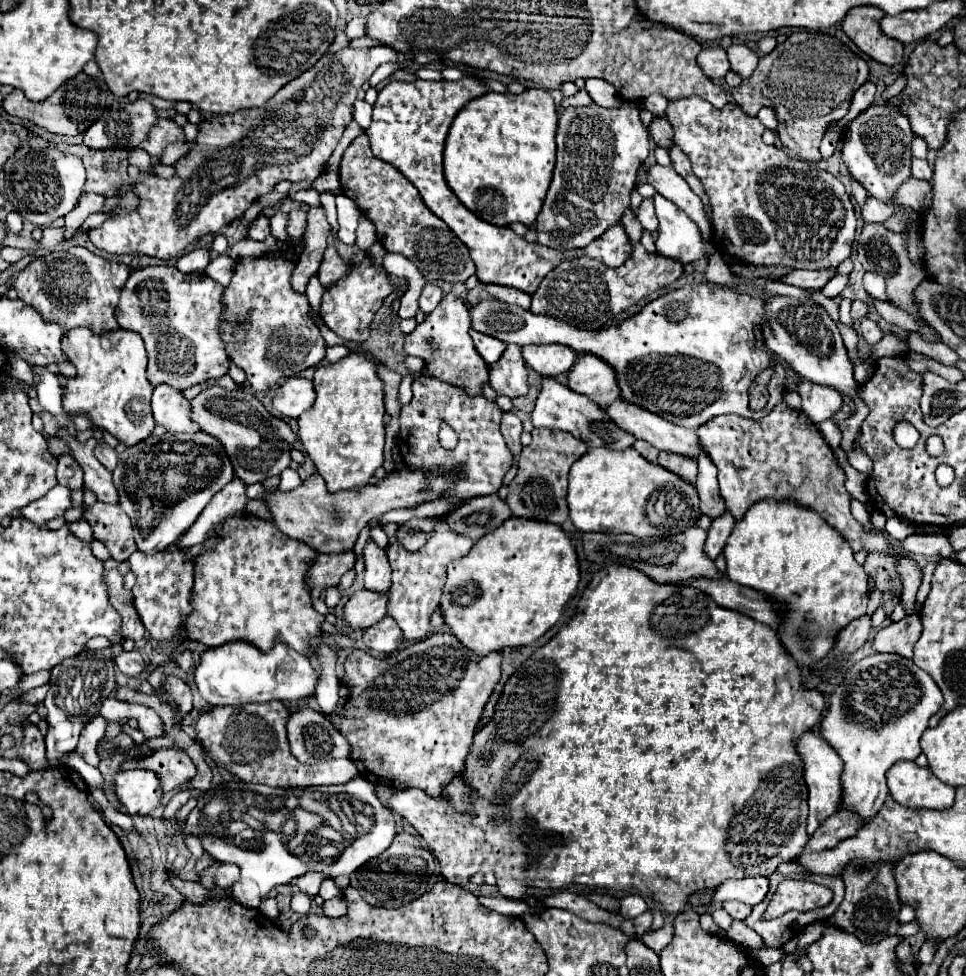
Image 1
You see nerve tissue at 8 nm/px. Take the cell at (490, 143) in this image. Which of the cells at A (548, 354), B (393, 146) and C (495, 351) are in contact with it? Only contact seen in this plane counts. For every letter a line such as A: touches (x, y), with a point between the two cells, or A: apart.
A: apart
B: touches (446, 179)
C: apart

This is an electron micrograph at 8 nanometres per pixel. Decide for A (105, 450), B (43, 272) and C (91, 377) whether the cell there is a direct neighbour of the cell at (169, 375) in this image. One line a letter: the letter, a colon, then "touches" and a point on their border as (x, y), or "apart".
A: apart
B: touches (119, 299)
C: touches (145, 350)

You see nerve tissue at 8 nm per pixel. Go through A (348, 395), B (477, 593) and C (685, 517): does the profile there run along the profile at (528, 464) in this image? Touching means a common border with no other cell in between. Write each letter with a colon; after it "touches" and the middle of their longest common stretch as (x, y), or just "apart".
A: apart
B: touches (536, 520)
C: touches (567, 481)

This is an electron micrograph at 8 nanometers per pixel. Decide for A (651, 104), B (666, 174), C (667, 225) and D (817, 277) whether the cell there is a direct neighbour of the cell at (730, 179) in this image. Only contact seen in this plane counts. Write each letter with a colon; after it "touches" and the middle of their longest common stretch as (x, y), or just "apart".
A: touches (666, 109)
B: touches (711, 227)
C: touches (714, 244)
D: touches (808, 268)

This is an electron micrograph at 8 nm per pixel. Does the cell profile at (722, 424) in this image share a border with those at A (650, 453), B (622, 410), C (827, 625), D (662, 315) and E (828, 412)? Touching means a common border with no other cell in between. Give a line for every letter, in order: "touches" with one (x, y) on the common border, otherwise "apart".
A: apart
B: touches (698, 438)
C: touches (807, 508)
D: touches (741, 415)
E: touches (808, 417)

